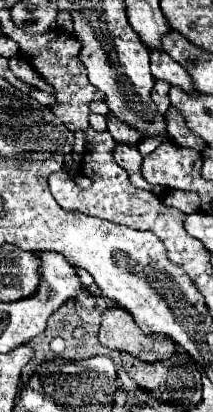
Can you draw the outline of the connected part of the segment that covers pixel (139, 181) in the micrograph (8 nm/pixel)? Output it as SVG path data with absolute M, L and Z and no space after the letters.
M116 146L114 150L114 160L128 172L128 178L130 182L136 186L136 188L142 188L142 190L150 190L154 194L166 194L168 188L164 186L152 186L144 180L140 168L142 168L142 160L138 160L138 150L134 146Z

